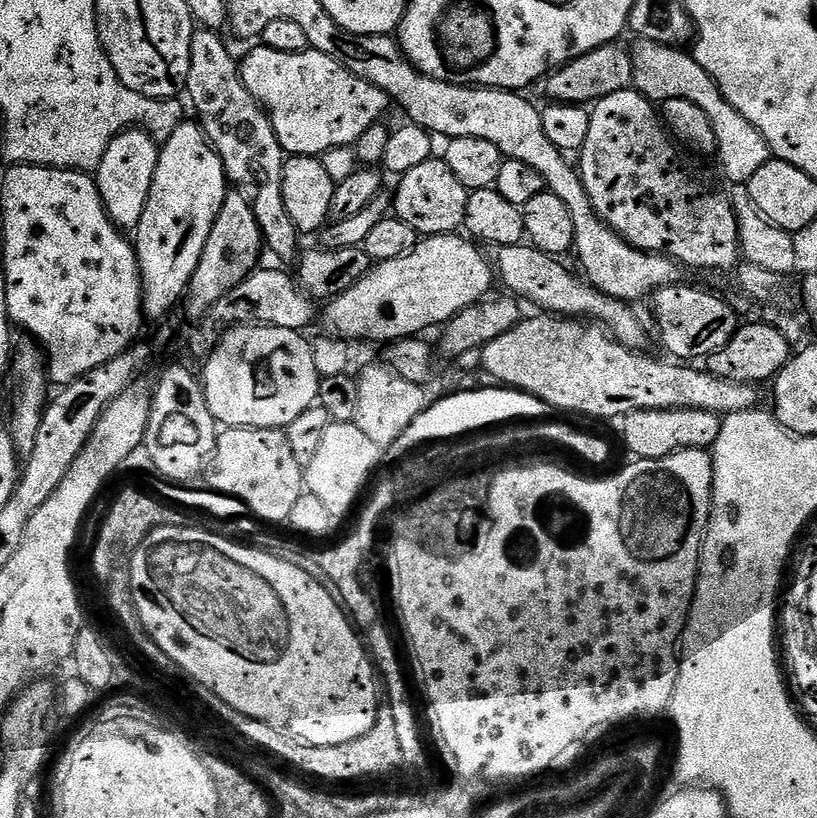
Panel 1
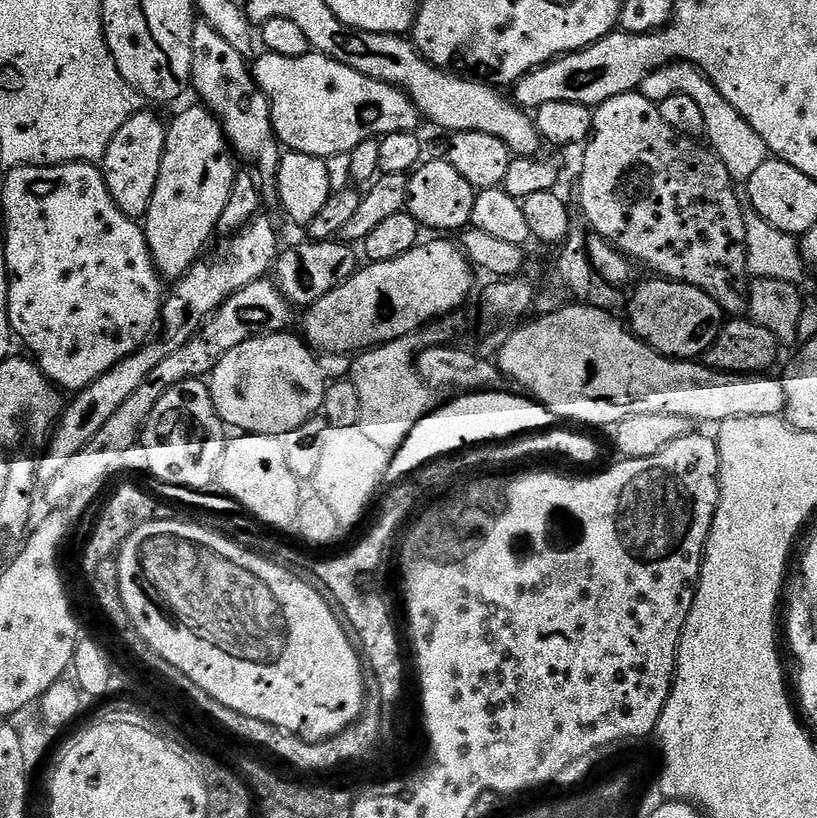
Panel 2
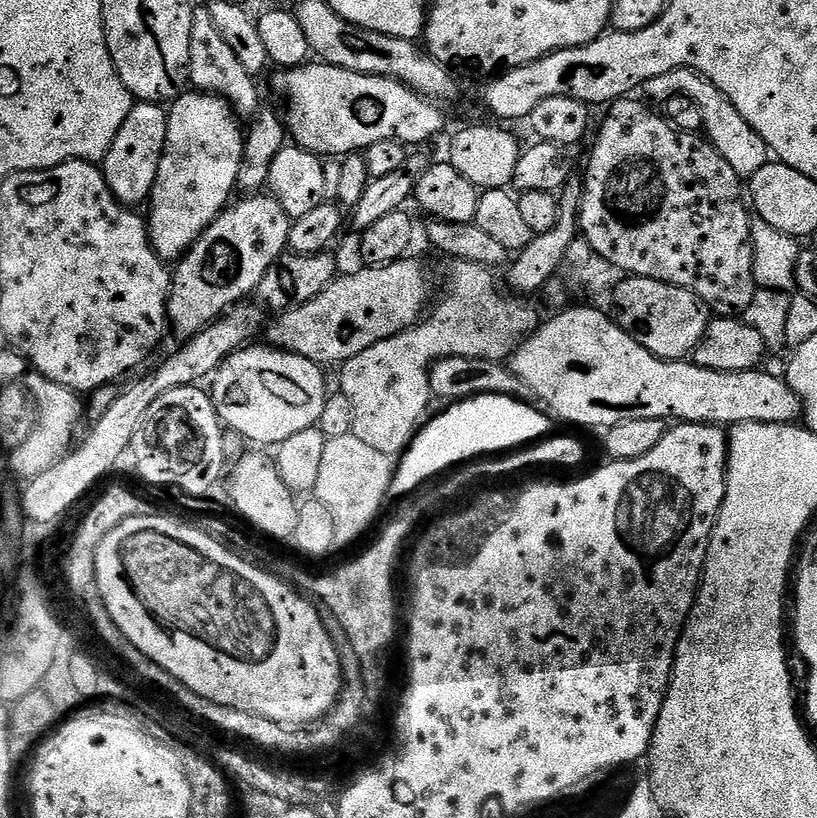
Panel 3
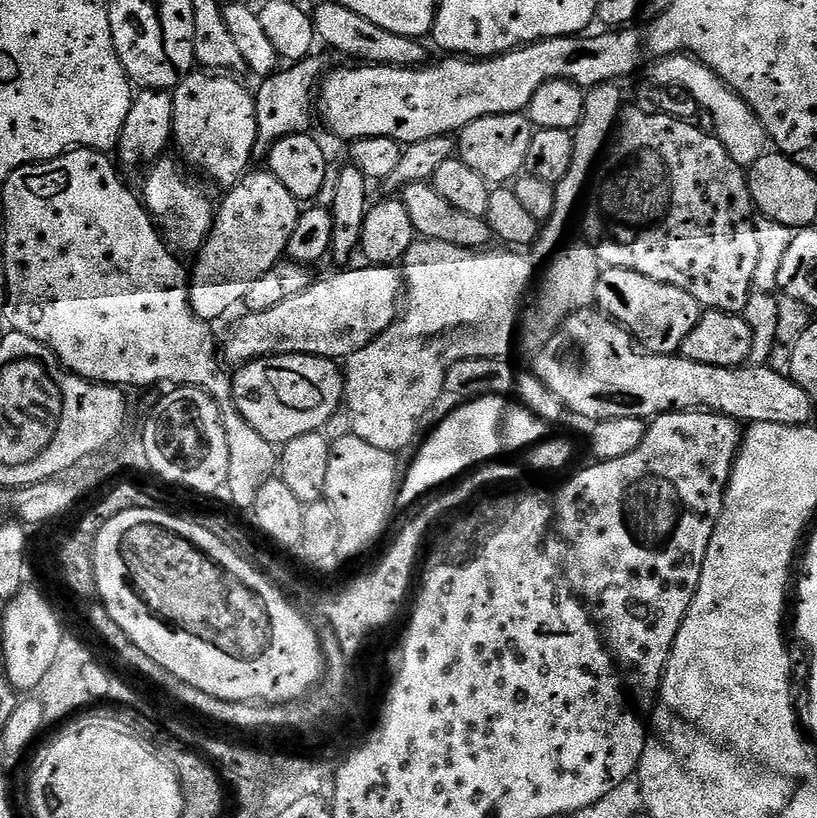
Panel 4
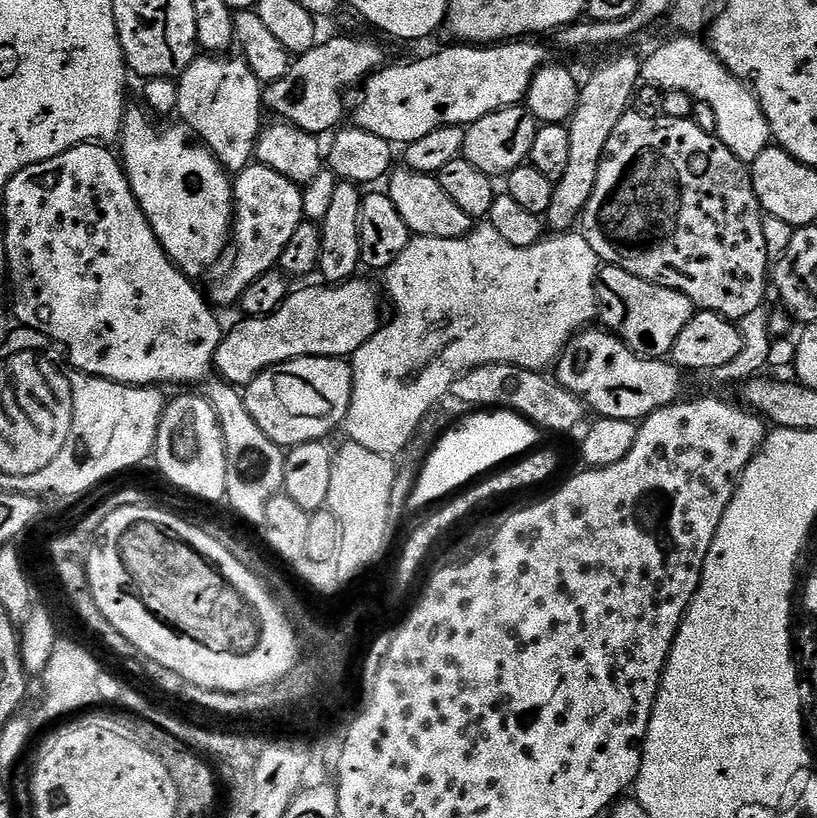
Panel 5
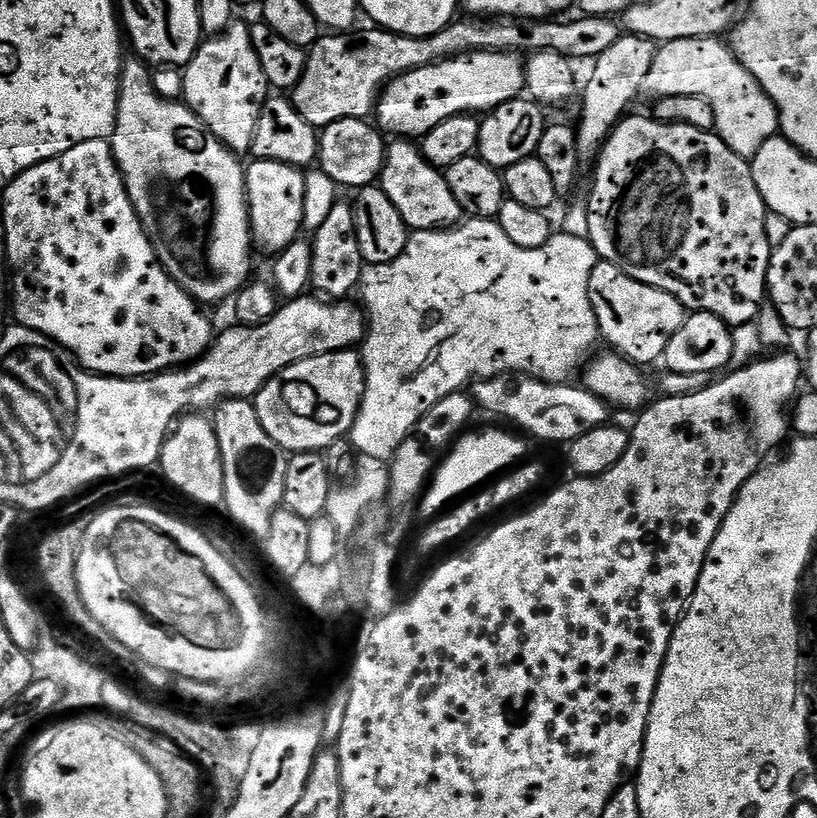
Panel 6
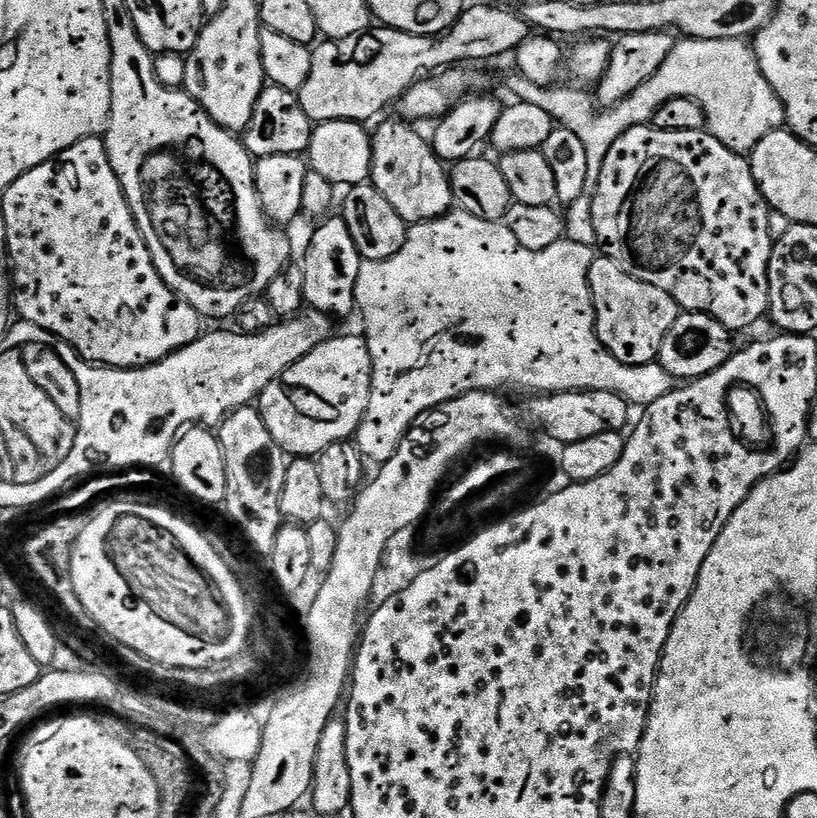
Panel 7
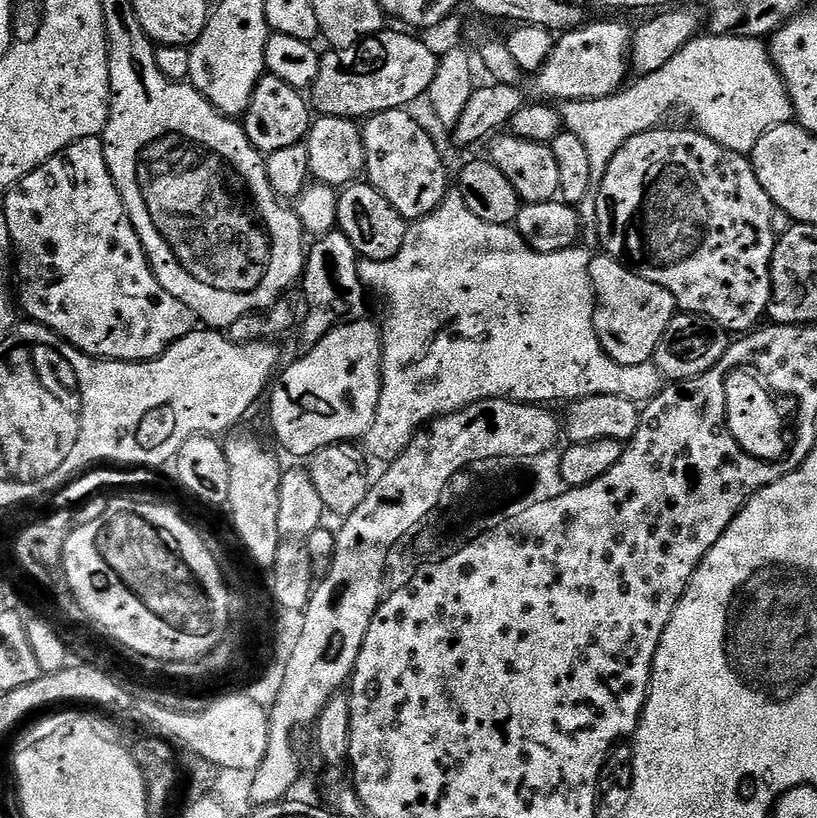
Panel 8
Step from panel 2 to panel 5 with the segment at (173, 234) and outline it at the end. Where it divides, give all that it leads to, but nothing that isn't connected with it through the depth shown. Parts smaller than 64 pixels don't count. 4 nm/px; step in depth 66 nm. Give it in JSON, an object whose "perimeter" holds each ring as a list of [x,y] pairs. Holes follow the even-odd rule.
{"perimeter":[[[204,54],[192,61],[192,64],[178,78],[178,102],[176,112],[183,123],[194,133],[195,139],[205,148],[212,151],[219,164],[229,173],[235,174],[253,163],[256,151],[256,141],[260,139],[262,123],[260,112],[265,111],[264,93],[260,80],[250,70],[250,66],[243,58],[224,60],[220,54]]]}

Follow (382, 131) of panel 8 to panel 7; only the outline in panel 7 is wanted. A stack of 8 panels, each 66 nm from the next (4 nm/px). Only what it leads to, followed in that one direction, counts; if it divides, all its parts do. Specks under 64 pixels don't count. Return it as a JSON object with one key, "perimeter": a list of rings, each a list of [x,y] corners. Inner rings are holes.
{"perimeter":[[[399,119],[377,123],[372,137],[372,175],[370,183],[398,210],[404,223],[411,226],[453,211],[452,182],[444,161],[436,157],[429,137],[419,132],[419,127]]]}

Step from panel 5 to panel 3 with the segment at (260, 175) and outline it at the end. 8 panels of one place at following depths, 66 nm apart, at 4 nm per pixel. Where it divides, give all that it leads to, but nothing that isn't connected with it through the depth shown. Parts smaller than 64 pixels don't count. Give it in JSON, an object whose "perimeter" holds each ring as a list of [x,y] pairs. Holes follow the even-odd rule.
{"perimeter":[[[248,194],[240,199],[244,200],[237,199],[221,212],[220,217],[196,239],[175,265],[172,295],[168,297],[168,322],[171,331],[181,336],[181,341],[191,340],[233,306],[247,301],[251,297],[248,295],[259,289],[262,278],[266,278],[266,270],[270,270],[272,263],[289,247],[293,219],[280,200],[271,194]]]}

